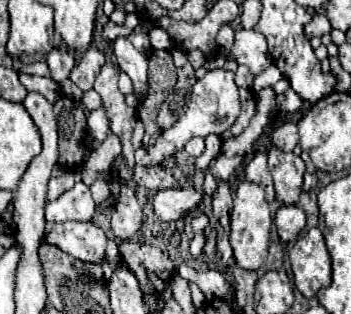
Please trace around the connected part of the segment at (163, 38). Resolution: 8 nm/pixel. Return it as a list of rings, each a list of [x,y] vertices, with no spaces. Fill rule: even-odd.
[[[153,27],[153,29],[151,29],[149,41],[151,41],[151,47],[157,49],[157,51],[159,51],[159,49],[171,49],[171,45],[173,45],[169,33],[167,33],[165,29],[161,29],[161,27]]]

